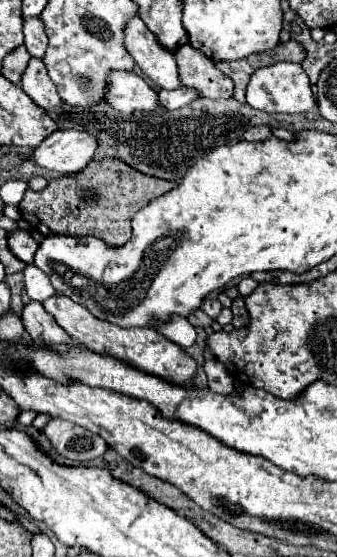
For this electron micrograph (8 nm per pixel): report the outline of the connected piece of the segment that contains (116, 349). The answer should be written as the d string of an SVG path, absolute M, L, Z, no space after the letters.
M53 295L53 297L45 299L43 307L73 337L75 343L81 343L81 345L85 345L87 349L91 349L95 353L109 355L117 361L125 361L127 365L131 365L139 371L151 373L155 377L161 377L169 383L173 383L173 385L189 385L193 381L193 377L197 375L197 363L179 345L175 345L173 341L169 341L167 337L163 337L159 331L155 331L151 327L123 329L119 325L99 321L97 317L87 313L87 309L83 309L83 305L71 301L65 295Z

